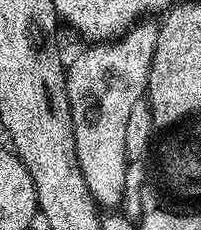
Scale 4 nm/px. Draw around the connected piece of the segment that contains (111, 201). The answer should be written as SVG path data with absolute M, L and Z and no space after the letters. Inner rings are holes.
M140 21L117 39L99 41L88 46L91 48L81 52L72 63L70 60L67 67L67 92L73 117L77 161L81 165L85 185L89 185L89 193L94 197L96 204L103 209L118 208L123 194L128 194L129 191L129 174L127 175L129 160L125 153L125 125L129 122L129 113L133 110L133 105L144 102L149 69L153 65L153 49L157 49L158 32L158 22Z

